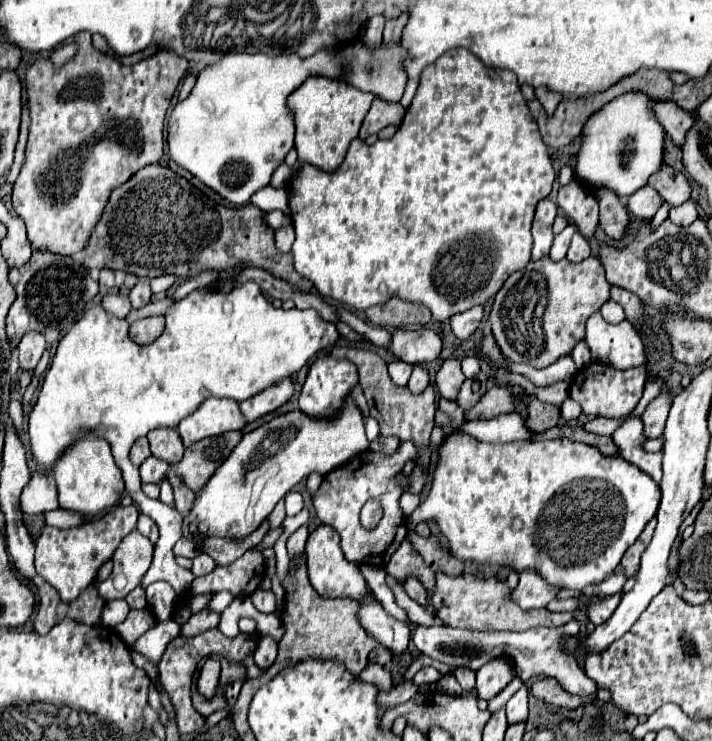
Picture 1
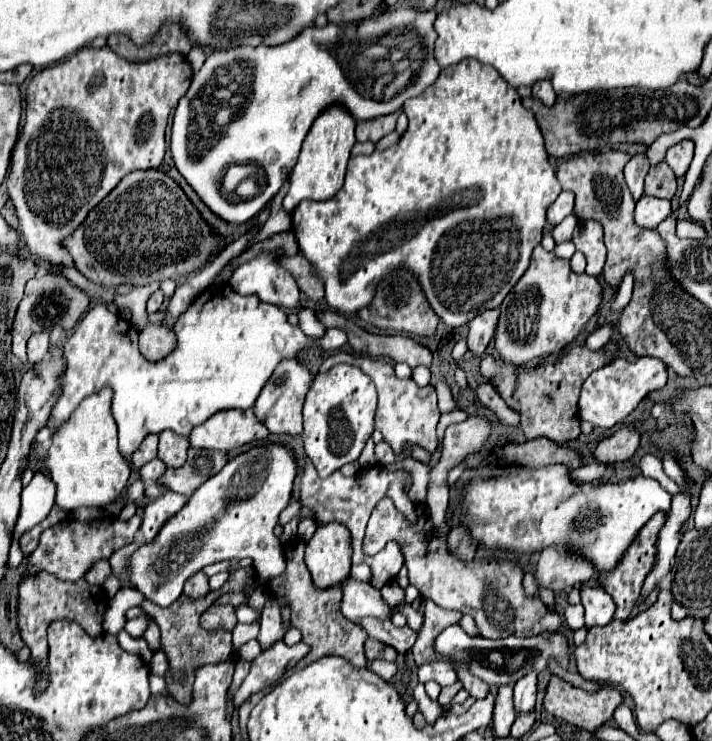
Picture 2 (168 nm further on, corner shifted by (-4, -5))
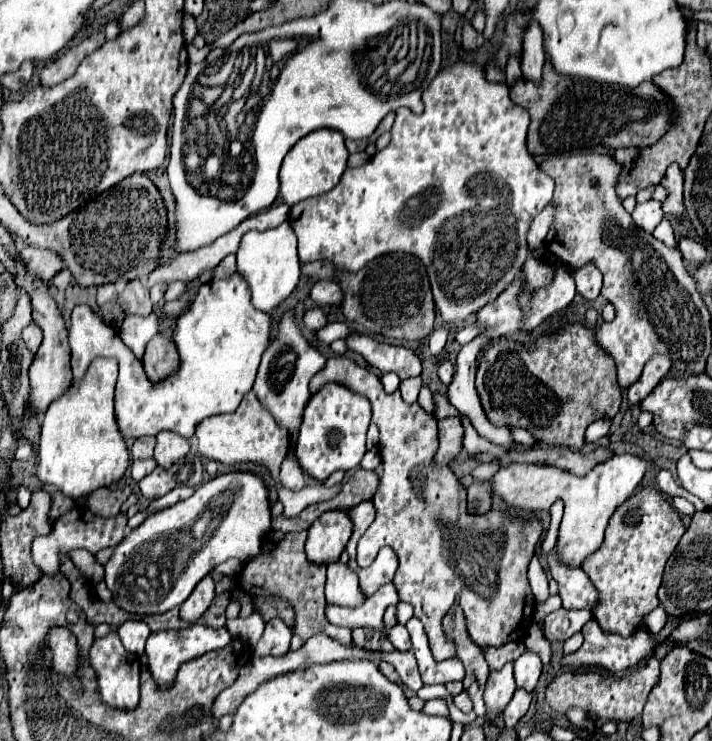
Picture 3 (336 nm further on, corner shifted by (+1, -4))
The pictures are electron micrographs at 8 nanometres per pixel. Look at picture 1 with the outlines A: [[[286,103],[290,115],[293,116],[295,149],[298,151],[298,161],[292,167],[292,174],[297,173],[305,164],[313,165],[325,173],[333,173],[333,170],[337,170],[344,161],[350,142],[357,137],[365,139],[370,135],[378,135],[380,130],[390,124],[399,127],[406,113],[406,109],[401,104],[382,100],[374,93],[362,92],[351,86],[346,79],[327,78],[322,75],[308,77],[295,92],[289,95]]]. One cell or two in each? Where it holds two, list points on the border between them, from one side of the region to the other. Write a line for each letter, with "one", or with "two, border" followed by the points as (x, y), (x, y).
A: two, border (376, 96), (363, 117), (358, 131), (359, 136)

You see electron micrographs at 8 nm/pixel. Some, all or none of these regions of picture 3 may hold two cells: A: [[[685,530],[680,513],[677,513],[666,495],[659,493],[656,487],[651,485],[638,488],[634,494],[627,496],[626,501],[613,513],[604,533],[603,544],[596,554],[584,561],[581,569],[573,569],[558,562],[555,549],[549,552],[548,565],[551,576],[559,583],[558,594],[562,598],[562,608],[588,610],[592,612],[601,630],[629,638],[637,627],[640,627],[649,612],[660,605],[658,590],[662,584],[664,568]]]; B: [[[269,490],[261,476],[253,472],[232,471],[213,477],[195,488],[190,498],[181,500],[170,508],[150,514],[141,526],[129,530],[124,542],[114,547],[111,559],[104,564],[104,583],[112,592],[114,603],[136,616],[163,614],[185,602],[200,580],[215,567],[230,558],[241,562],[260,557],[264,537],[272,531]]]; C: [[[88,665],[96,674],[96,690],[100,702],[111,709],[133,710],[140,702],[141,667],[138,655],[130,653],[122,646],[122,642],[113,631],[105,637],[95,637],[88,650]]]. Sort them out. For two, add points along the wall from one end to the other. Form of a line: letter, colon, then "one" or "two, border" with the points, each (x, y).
A: two, border (581, 568), (598, 592), (598, 600), (592, 612)
B: one
C: one

